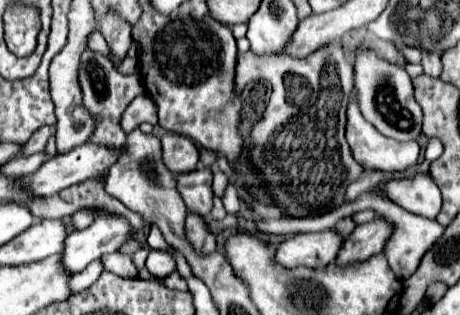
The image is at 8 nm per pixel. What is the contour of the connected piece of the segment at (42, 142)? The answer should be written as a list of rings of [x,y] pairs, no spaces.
[[[43,126],[37,133],[31,135],[31,139],[23,145],[21,149],[21,157],[29,157],[29,155],[35,155],[35,153],[41,153],[47,145],[47,139],[49,135],[55,134],[55,128],[51,126]]]

